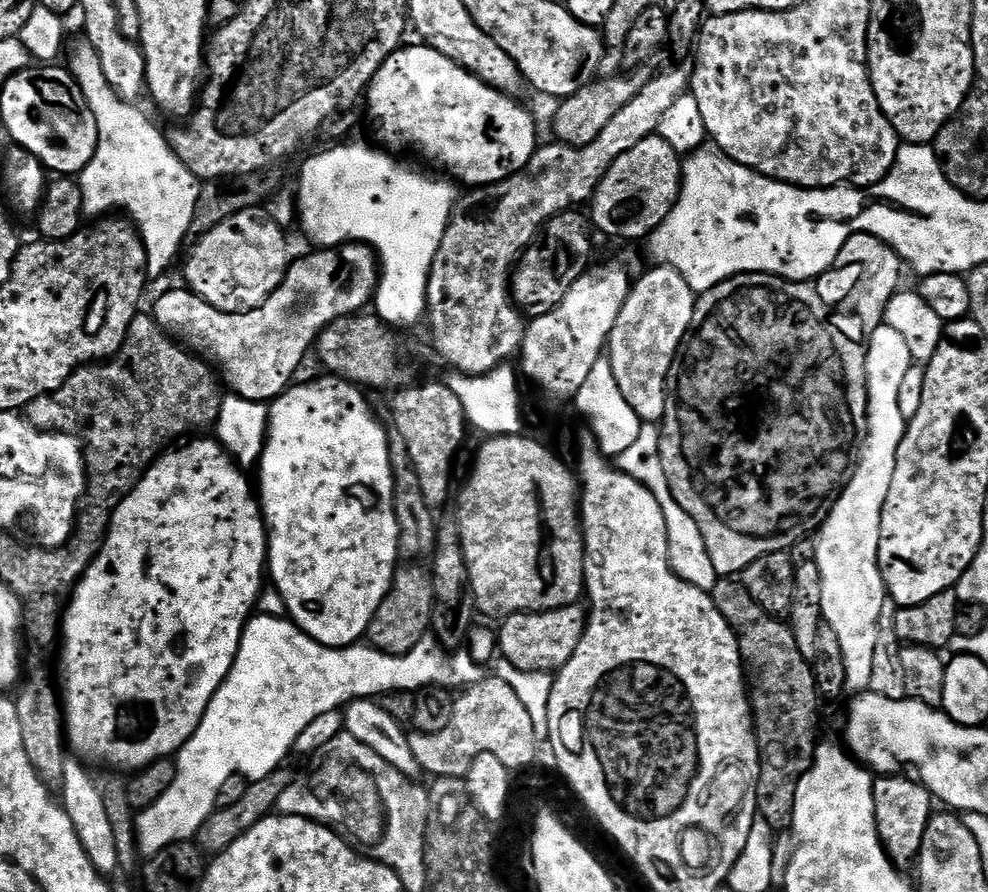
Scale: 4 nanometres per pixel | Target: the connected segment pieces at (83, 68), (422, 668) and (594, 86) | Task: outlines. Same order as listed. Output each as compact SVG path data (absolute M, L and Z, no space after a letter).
M80 38L80 41L72 48L72 76L76 79L75 87L78 92L78 87L80 87L79 95L82 97L83 107L87 115L91 116L92 121L96 123L98 130L98 146L94 158L90 158L90 162L78 176L84 199L85 217L104 218L115 213L112 212L115 208L121 208L125 212L121 213L131 221L141 240L144 241L144 249L148 251L149 265L170 263L175 258L176 251L183 246L188 232L193 231L192 219L194 210L198 206L201 181L197 180L195 174L189 172L154 125L148 124L143 128L140 124L128 124L129 105L117 96L110 82L106 82L106 74L102 74L102 66L98 62L94 46L90 46L87 39Z
M263 614L253 615L252 619L248 621L248 625L244 627L244 633L240 639L240 649L234 658L234 666L230 670L230 674L222 682L222 686L214 694L214 698L210 702L210 706L206 710L206 714L202 718L202 722L198 726L198 730L194 730L191 738L184 743L183 748L180 749L178 755L175 757L176 762L176 777L174 782L170 782L170 790L166 790L166 794L162 794L162 798L158 798L158 802L154 802L154 806L143 809L135 817L136 826L136 843L139 845L139 851L145 857L151 858L157 856L164 848L169 848L172 844L181 842L188 842L199 833L199 830L208 819L211 818L212 813L218 807L218 790L222 790L222 782L226 782L226 778L231 776L244 776L249 782L254 780L264 780L270 773L275 772L277 768L285 763L284 760L293 751L295 742L298 741L298 736L306 730L310 722L314 722L316 718L326 714L327 711L334 711L341 706L347 706L354 700L362 700L365 698L379 698L384 693L388 692L410 692L419 693L421 690L427 690L433 686L439 686L445 690L463 690L469 684L477 684L478 681L485 679L486 672L481 665L476 664L474 658L468 650L453 651L449 654L445 648L440 645L439 641L432 634L424 636L422 642L418 642L418 646L414 646L414 650L410 650L405 656L391 656L385 652L379 652L377 648L371 646L353 646L350 648L327 648L322 646L316 640L312 640L308 635L296 627L291 619L281 618L278 616L265 616Z
M640 68L636 72L625 76L604 78L580 88L578 93L565 97L559 104L554 120L555 139L573 148L585 148L601 136L602 130L610 124L621 110L623 110L645 87L653 77L653 71Z

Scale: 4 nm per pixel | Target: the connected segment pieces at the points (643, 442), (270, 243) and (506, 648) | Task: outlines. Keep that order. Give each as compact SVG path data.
M643 430L638 434L634 444L619 456L615 457L615 467L621 473L634 478L654 498L658 498L658 506L662 508L662 518L666 518L666 534L668 535L668 557L670 566L678 578L682 578L690 586L698 586L698 590L711 593L718 579L714 570L714 562L710 562L710 554L706 550L706 542L702 538L702 530L698 530L698 522L678 506L670 486L666 482L666 470L662 470L660 461L660 433L656 430Z
M253 210L234 214L226 218L218 226L207 229L204 236L196 244L196 249L188 256L188 265L184 268L184 276L187 287L210 306L214 306L220 312L230 314L242 314L262 306L274 290L280 288L284 276L288 272L290 257L288 257L288 240L284 237L284 232L272 220L263 220L259 211Z
M579 603L569 604L567 608L559 608L553 612L519 612L513 616L503 617L501 628L498 628L498 652L505 660L509 660L518 670L526 672L555 673L578 650L578 642L584 636L586 612Z

